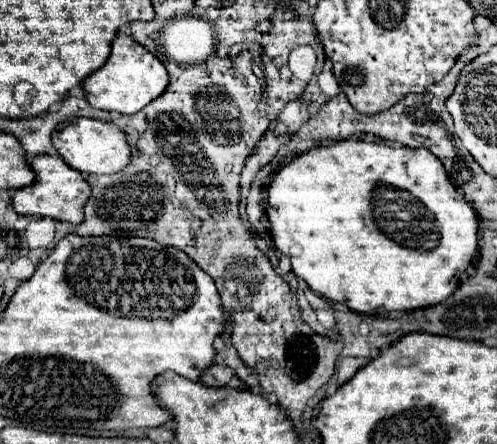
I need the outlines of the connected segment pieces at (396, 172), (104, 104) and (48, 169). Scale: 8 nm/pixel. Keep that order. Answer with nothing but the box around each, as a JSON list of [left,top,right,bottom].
[[268,140,478,314],[82,32,170,114],[12,154,92,224]]

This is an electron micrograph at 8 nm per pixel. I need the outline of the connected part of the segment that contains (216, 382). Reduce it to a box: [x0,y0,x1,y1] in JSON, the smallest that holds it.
[202,364,234,388]

